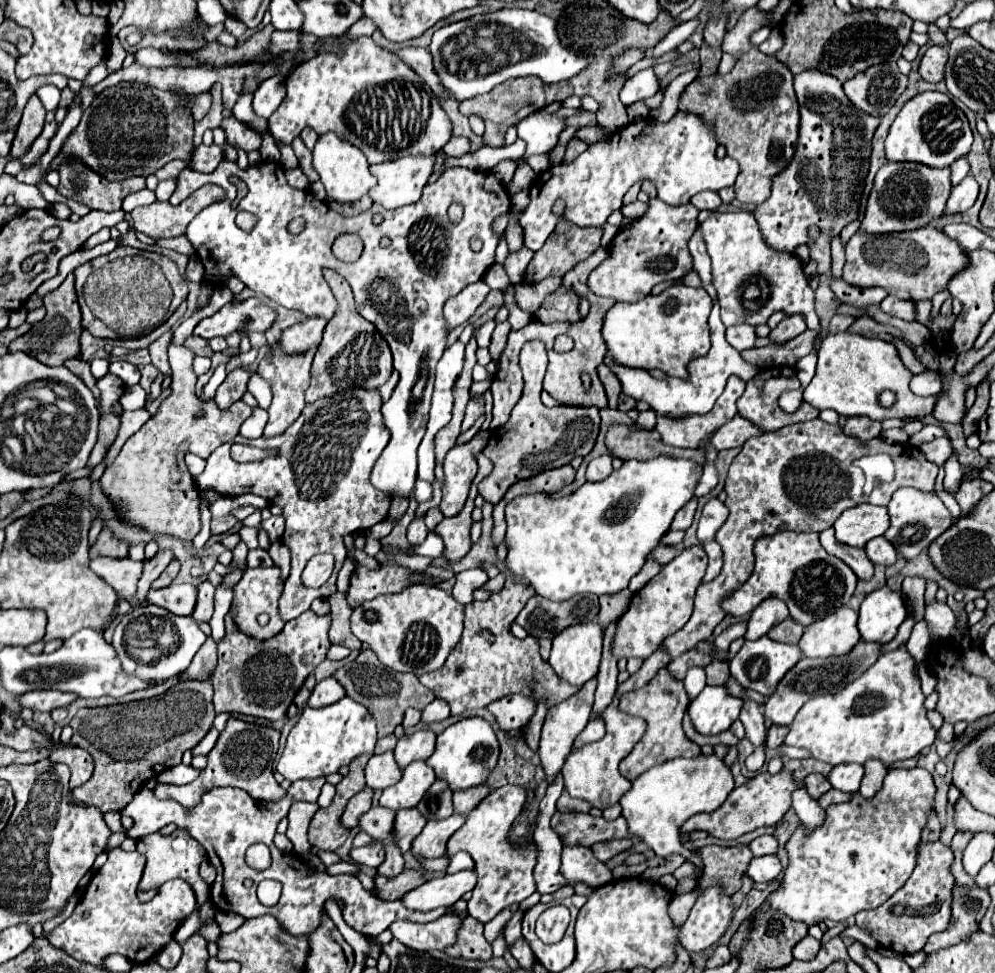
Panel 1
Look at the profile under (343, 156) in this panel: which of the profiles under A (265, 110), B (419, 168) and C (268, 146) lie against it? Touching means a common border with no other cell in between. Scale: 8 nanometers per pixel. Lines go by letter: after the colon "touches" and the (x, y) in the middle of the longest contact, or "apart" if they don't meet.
A: apart
B: touches (374, 176)
C: apart

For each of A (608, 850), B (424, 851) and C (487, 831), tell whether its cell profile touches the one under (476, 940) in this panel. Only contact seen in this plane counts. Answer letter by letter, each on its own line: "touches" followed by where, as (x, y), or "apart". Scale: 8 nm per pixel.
A: apart
B: apart
C: touches (475, 918)

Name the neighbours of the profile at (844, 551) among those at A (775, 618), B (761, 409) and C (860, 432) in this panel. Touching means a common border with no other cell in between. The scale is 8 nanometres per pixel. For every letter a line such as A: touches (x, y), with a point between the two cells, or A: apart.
A: apart
B: apart
C: apart

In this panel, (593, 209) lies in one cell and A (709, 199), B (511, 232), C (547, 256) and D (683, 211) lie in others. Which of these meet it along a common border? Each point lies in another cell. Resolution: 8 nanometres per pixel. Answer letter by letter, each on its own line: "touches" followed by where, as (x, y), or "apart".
A: touches (701, 192)
B: touches (522, 231)
C: touches (564, 218)
D: touches (671, 204)

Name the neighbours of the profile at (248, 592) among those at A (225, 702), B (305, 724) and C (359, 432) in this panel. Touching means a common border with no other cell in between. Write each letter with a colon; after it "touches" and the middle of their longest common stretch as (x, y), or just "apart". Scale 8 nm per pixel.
A: touches (253, 636)
B: apart
C: touches (277, 604)

